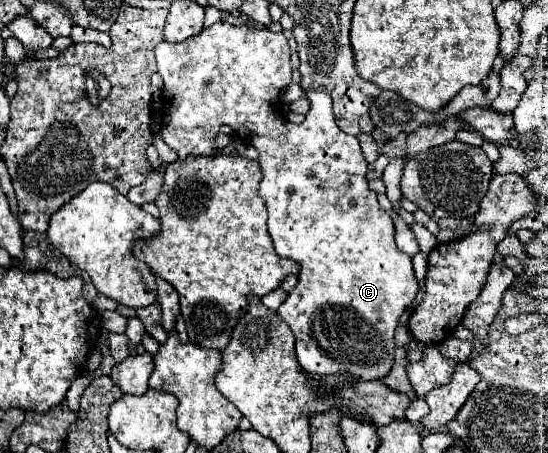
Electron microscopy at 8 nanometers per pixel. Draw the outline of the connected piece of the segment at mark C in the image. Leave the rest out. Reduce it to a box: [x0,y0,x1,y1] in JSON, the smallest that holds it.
[155,22,419,380]

